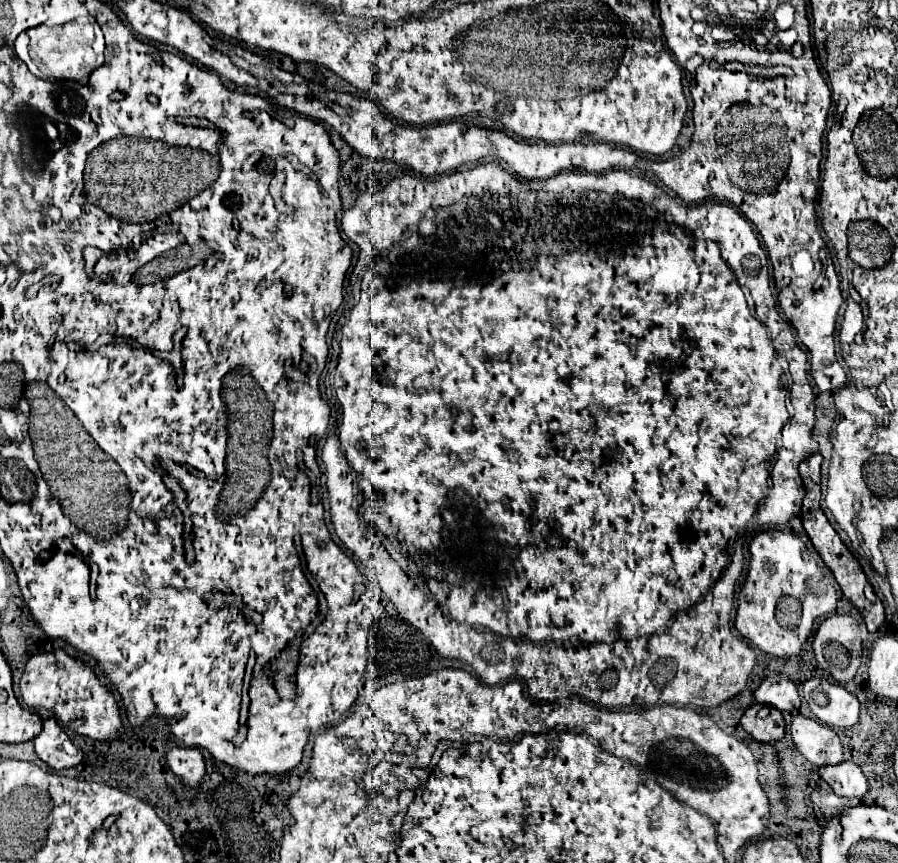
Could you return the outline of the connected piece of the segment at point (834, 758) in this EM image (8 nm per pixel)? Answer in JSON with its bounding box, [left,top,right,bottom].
[790,714,844,766]

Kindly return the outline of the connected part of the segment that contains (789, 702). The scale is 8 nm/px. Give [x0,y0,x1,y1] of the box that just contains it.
[754,674,800,712]

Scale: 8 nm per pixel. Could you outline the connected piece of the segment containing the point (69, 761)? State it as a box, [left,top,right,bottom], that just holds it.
[34,718,84,770]

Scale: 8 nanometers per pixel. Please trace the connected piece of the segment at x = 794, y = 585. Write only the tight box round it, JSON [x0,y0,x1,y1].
[736,530,836,656]

